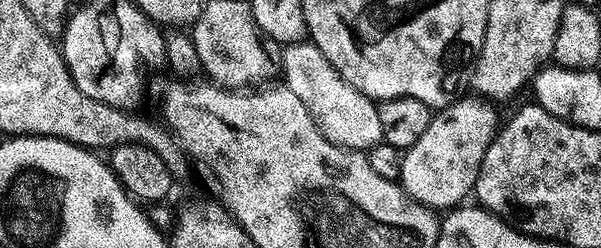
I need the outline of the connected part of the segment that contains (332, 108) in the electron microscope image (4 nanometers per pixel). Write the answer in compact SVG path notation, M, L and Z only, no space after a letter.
M311 42L285 44L281 52L284 53L281 56L279 53L278 64L280 60L280 68L284 71L283 81L290 90L294 90L294 94L298 94L298 98L302 98L306 110L312 113L312 116L316 119L317 126L323 130L327 140L343 148L357 150L367 150L381 143L382 122L378 122L377 105L366 94L362 94L354 86L350 86L350 82L346 82L342 78L342 74L338 74L338 70L334 70L334 66L330 66L326 54L322 54L322 50L318 50L316 44Z

